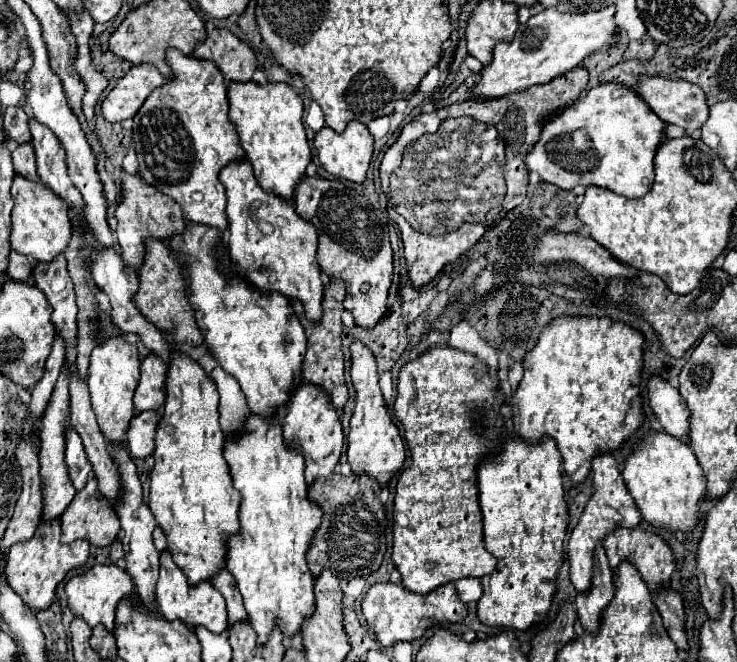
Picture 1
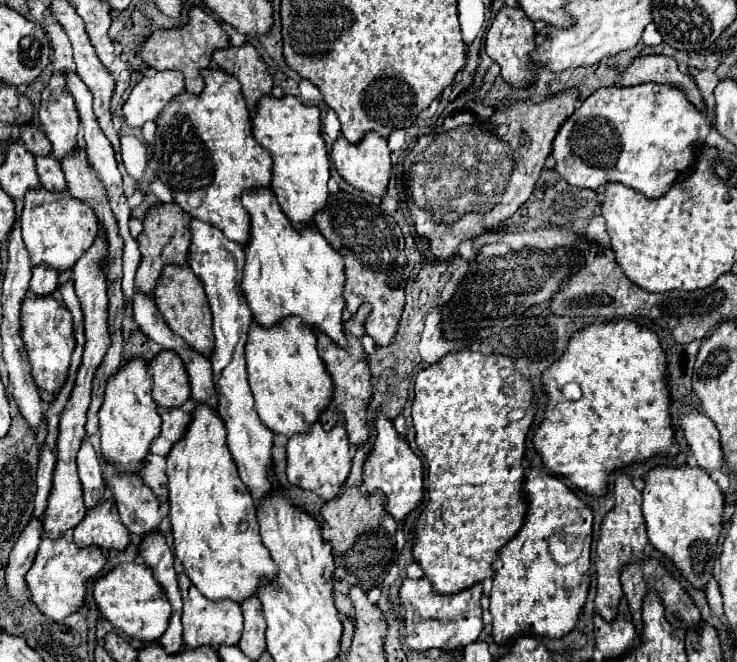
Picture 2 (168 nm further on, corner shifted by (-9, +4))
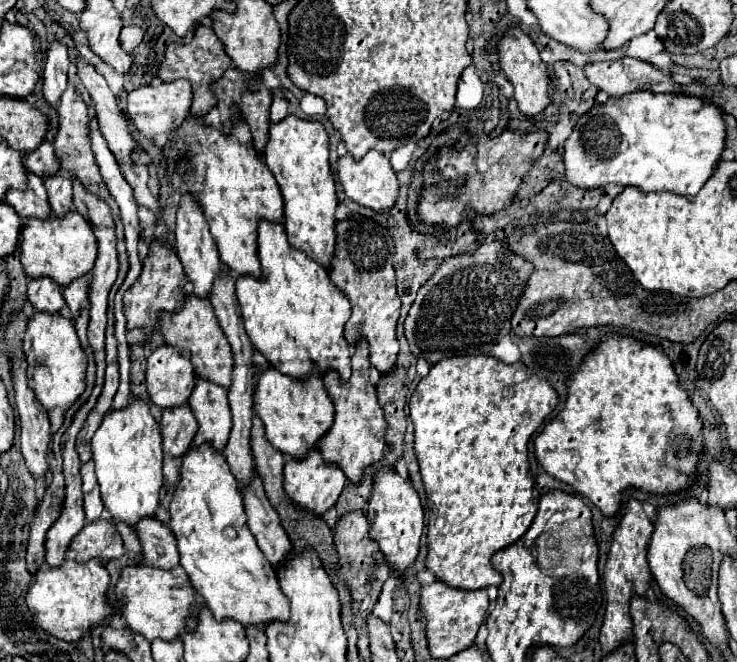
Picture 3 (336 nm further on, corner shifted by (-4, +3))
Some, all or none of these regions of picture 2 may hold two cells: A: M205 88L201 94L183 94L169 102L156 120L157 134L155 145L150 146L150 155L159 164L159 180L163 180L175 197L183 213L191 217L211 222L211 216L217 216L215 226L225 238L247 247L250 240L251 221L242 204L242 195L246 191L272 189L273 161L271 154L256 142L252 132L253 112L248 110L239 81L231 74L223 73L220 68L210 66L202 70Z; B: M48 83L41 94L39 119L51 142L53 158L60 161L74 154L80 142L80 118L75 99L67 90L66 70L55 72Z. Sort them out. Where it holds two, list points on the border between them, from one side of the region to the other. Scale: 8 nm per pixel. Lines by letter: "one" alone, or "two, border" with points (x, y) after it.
A: one
B: one

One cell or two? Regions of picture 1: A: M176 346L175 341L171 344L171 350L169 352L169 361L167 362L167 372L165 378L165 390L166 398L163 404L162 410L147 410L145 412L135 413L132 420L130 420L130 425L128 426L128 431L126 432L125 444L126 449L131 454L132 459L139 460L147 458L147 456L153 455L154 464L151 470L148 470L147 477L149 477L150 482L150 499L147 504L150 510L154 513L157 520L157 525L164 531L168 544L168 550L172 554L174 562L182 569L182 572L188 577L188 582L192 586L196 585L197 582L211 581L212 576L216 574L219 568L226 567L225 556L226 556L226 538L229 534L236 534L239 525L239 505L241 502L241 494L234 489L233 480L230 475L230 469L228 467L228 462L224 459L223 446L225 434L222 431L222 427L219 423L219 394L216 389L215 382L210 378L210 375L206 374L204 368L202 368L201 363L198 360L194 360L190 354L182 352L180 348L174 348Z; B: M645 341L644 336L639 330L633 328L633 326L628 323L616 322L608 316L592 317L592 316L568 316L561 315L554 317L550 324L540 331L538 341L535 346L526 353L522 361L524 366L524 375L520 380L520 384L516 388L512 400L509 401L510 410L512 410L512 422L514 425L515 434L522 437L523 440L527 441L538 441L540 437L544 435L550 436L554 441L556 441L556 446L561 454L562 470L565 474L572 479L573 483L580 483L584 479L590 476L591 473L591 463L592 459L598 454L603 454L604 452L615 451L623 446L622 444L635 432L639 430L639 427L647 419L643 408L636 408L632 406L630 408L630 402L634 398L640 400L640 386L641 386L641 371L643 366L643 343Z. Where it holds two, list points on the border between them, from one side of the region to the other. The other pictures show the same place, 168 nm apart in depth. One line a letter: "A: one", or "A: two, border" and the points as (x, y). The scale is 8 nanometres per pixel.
A: two, border (160, 412), (155, 428), (153, 454)
B: one

